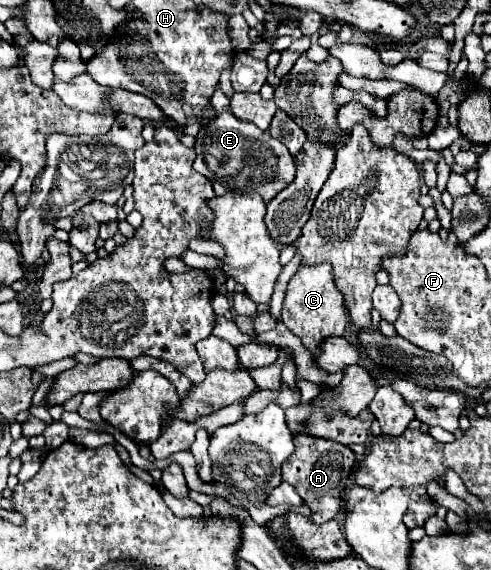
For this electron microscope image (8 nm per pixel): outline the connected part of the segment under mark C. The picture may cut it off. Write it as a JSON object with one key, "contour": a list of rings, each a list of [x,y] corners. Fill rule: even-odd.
{"contour":[[[321,263],[321,265],[307,265],[307,267],[299,267],[299,271],[291,277],[289,285],[287,285],[287,293],[285,293],[285,301],[283,301],[283,311],[281,311],[281,321],[285,323],[285,327],[297,335],[305,349],[315,357],[321,351],[321,343],[327,337],[335,337],[335,335],[343,335],[345,327],[347,327],[347,311],[345,311],[345,303],[343,297],[339,293],[339,289],[333,283],[333,273],[331,273],[331,265],[329,263]]]}

